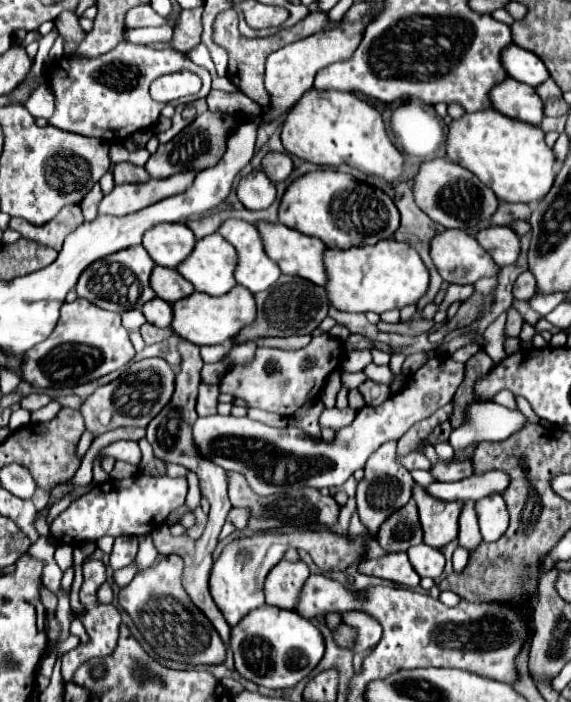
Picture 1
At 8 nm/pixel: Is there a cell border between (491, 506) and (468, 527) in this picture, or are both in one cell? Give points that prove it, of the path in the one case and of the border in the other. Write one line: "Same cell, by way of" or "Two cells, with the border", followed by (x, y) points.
Two cells, with the border (477, 501), (476, 513), (479, 528), (481, 531), (482, 541)

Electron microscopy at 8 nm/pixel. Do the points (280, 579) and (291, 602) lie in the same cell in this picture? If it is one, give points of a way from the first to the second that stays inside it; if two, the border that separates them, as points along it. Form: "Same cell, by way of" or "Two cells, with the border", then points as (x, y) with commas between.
Same cell, by way of (278, 593)

